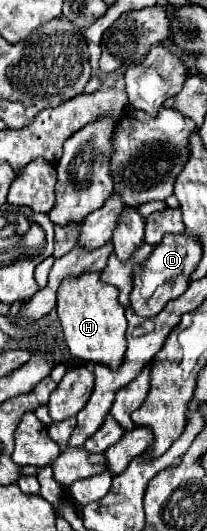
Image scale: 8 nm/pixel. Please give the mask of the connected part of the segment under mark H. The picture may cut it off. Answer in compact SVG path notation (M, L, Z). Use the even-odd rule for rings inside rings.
M84 273L80 277L64 279L58 291L58 319L64 329L64 339L70 353L92 365L106 365L108 369L118 369L124 361L126 351L126 315L124 307L118 303L118 289L100 281L100 273Z

